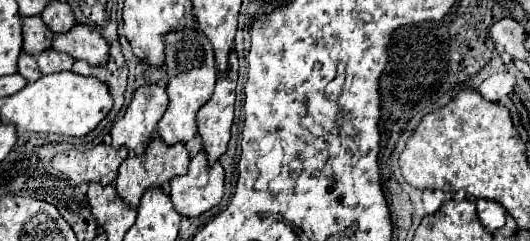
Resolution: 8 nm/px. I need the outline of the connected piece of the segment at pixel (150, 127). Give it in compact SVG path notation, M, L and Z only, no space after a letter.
M141 86L135 92L125 116L115 122L111 130L111 146L125 146L133 154L143 154L155 136L157 122L163 118L167 104L169 98L165 88Z

